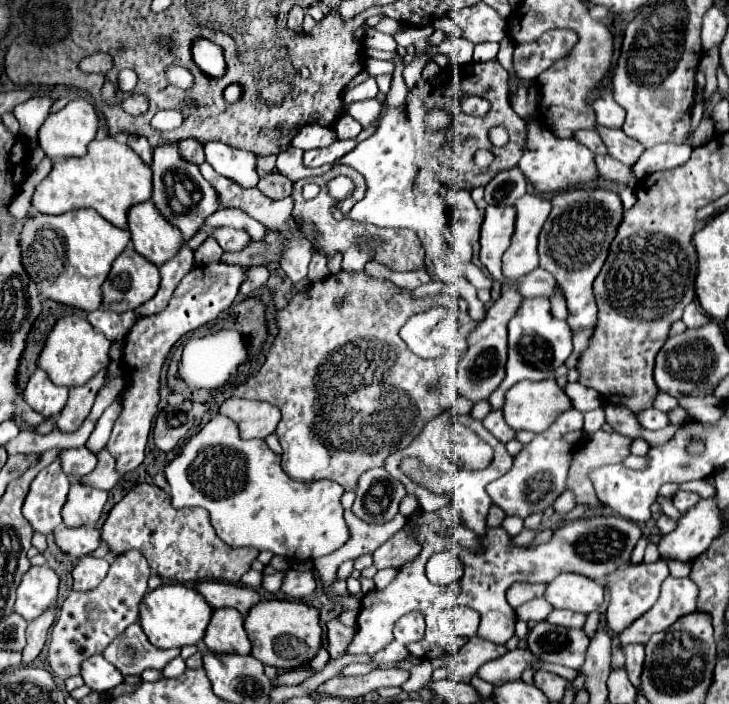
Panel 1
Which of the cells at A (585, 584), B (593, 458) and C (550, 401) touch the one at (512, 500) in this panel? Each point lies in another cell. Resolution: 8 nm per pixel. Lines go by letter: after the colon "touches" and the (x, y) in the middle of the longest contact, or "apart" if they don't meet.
A: apart
B: touches (568, 467)
C: touches (553, 421)

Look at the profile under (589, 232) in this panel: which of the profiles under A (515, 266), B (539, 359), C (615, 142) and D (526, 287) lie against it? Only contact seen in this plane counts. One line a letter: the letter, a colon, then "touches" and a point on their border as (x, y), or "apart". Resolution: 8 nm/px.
A: touches (539, 234)
B: touches (569, 327)
C: apart
D: touches (550, 273)

